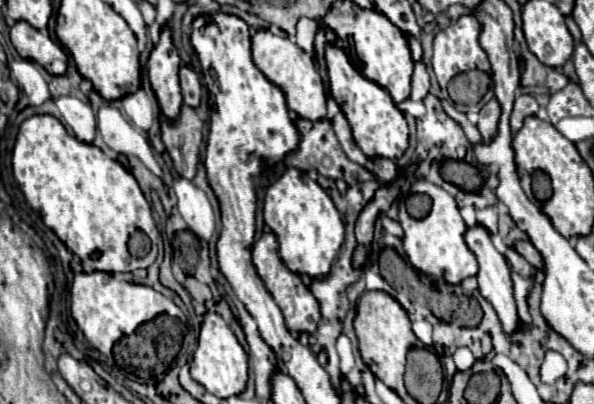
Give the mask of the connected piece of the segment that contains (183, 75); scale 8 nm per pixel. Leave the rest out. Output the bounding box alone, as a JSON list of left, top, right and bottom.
[179,66,203,108]

